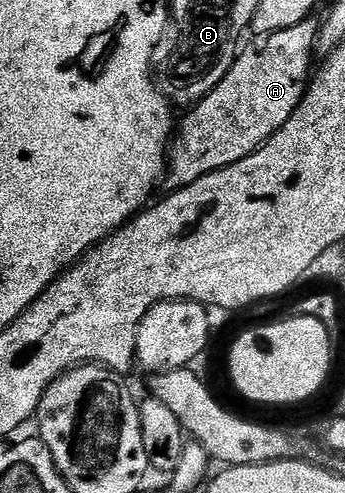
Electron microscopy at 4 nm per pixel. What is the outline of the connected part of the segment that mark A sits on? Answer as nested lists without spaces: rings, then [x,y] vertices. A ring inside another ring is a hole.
[[[310,18],[270,36],[253,38],[238,51],[223,82],[192,105],[176,125],[171,140],[171,171],[167,176],[174,189],[191,186],[191,182],[247,158],[295,114],[315,68],[320,29],[321,20]]]

